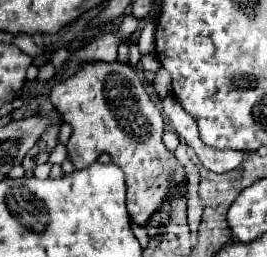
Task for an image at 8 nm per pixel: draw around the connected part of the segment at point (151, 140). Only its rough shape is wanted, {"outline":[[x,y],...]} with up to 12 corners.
{"outline":[[85,63],[49,97],[75,169],[109,153],[145,225],[187,175],[131,65]]}

